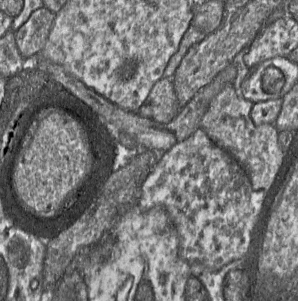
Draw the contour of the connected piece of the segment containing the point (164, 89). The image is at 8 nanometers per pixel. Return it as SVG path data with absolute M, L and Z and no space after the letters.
M162 77L150 90L146 100L139 108L138 114L158 123L168 123L175 118L179 111L180 106L172 80Z

